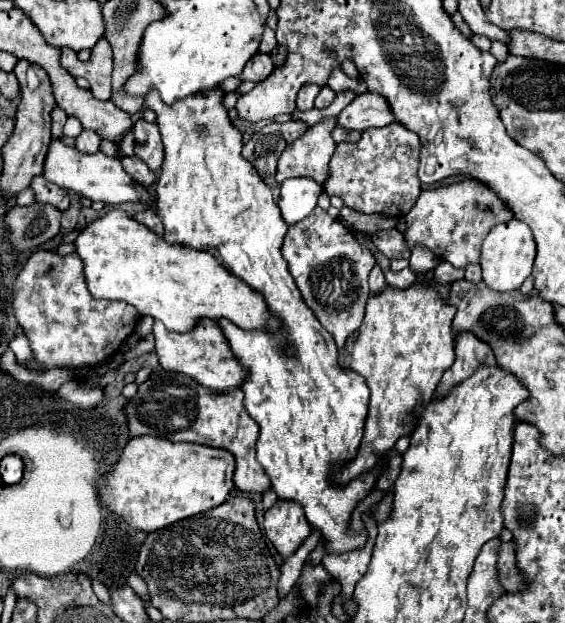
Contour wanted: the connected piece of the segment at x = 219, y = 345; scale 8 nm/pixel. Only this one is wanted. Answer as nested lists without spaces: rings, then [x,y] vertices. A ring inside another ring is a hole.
[[[200,319],[188,333],[172,333],[160,321],[154,321],[152,333],[156,339],[156,355],[162,369],[184,373],[194,381],[198,381],[200,385],[214,391],[238,387],[240,379],[244,379],[244,369],[236,363],[216,321],[212,323],[212,319]]]

